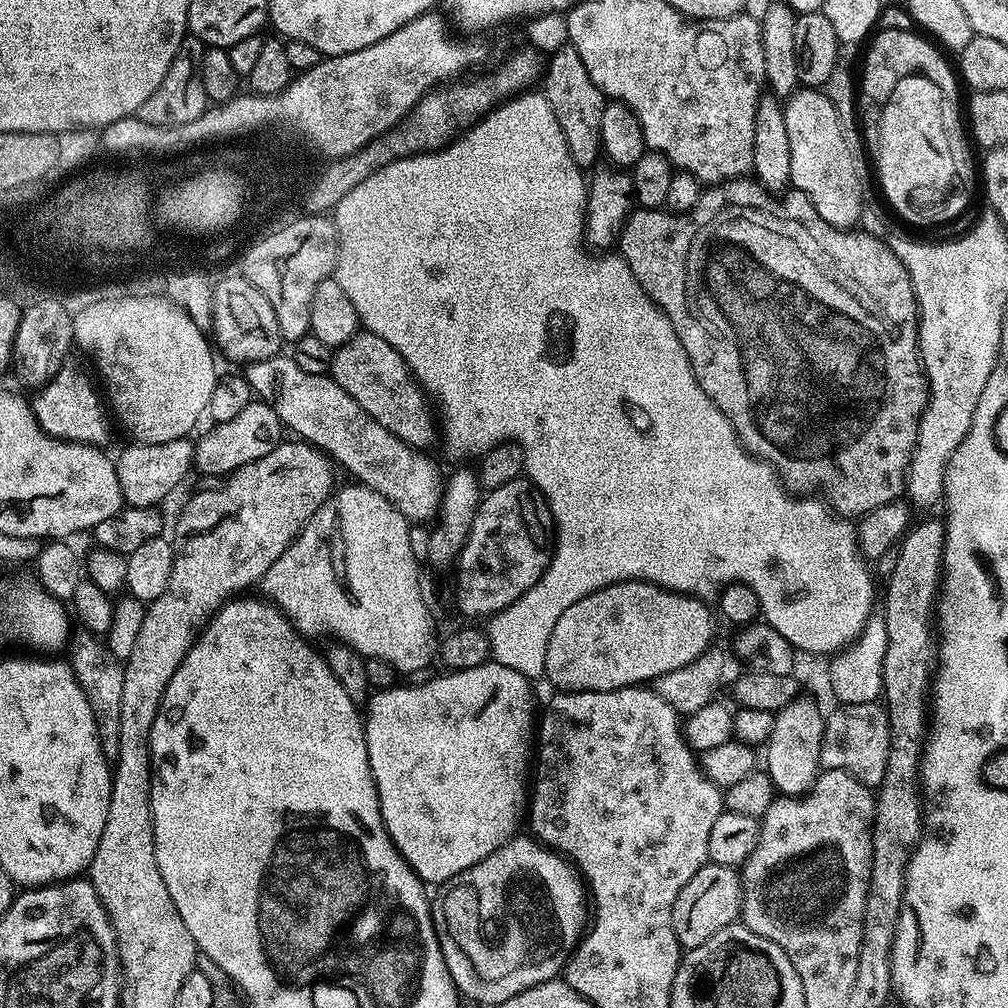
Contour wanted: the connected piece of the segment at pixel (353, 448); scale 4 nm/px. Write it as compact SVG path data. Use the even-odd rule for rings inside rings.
M288 354L256 360L245 365L242 374L250 382L253 393L265 403L273 405L280 420L293 435L327 453L339 467L341 465L350 472L357 483L382 494L409 521L416 522L426 519L427 516L432 518L437 515L444 485L444 476L440 474L437 466L423 451L409 447L397 436L390 434L381 423L375 422L342 386L334 382L331 375L308 374Z

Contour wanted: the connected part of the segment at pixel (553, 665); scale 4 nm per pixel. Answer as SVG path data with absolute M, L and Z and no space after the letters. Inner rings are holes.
M620 580L617 584L607 584L562 610L546 646L543 679L549 680L553 689L562 692L609 692L644 686L655 682L662 674L670 674L670 670L682 670L682 666L694 662L713 647L712 635L716 632L717 621L713 609L709 605L708 609L704 603L701 597L672 592L645 580Z

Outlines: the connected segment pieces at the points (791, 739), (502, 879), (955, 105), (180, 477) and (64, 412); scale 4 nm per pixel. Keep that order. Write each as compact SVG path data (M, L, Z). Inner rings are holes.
M797 698L791 701L782 711L774 715L774 730L770 730L770 738L766 745L766 751L763 753L762 760L766 765L766 771L772 784L775 786L777 793L781 796L791 796L799 798L805 793L811 791L816 782L816 777L822 771L820 762L820 747L824 741L824 722L825 713L820 713L820 708L812 700L804 700L805 698Z
M513 838L509 840L508 843L503 844L501 848L494 850L494 854L490 854L482 862L470 866L462 874L458 874L453 880L447 881L446 887L443 889L445 892L440 896L440 908L438 904L438 911L434 916L440 937L440 949L444 955L446 966L450 970L450 978L456 983L457 993L459 993L461 997L469 996L470 999L477 1000L480 1004L496 1004L496 1006L503 1006L507 1000L514 998L514 994L522 994L522 990L533 988L547 980L557 979L557 977L561 975L570 953L573 951L578 939L586 928L586 922L584 920L586 890L582 885L581 879L573 872L573 869L565 859L562 859L559 855L542 847L535 839L520 839L521 838Z
M888 28L885 32L877 31L871 37L870 43L867 45L867 48L869 47L868 53L865 56L863 53L862 63L859 65L859 68L861 67L860 72L858 68L859 91L863 95L865 92L876 103L876 106L883 106L890 98L894 86L898 86L898 82L902 82L902 78L925 76L930 78L930 82L934 82L943 94L945 113L952 114L952 112L958 111L959 108L961 111L962 100L956 97L958 76L953 65L952 68L948 65L947 58L949 59L949 57L927 35L916 30L911 31L907 32L904 28Z
M191 439L162 442L161 444L129 443L129 448L114 463L118 484L122 486L124 503L129 508L156 508L183 482L194 468L196 445Z
M71 366L60 368L56 377L39 389L35 396L36 400L31 401L32 413L45 435L73 444L104 446L107 442L109 409L102 396L100 401L91 378L82 369Z

